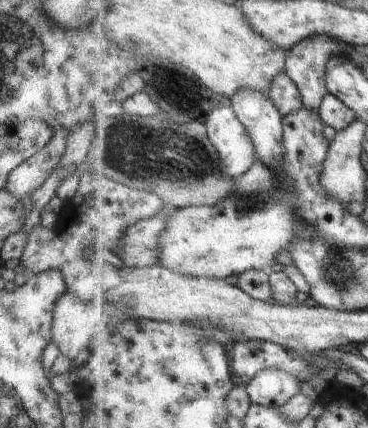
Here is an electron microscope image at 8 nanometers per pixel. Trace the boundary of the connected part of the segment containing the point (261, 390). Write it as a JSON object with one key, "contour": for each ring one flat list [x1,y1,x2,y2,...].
{"contour":[[265,369,246,386,251,405,281,406,302,392,300,383,288,371]]}

